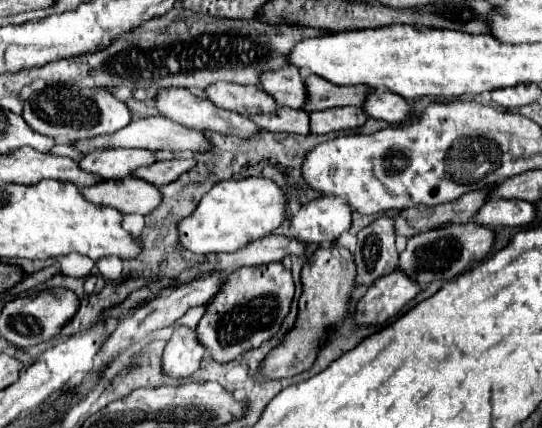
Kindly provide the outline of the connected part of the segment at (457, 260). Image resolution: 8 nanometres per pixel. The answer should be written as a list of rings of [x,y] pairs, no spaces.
[[[465,223],[465,225],[447,225],[441,229],[425,231],[407,241],[405,251],[399,255],[399,271],[405,273],[411,281],[425,287],[435,279],[455,279],[459,273],[467,271],[473,265],[479,263],[493,247],[495,233],[489,227],[477,225],[477,223]]]

